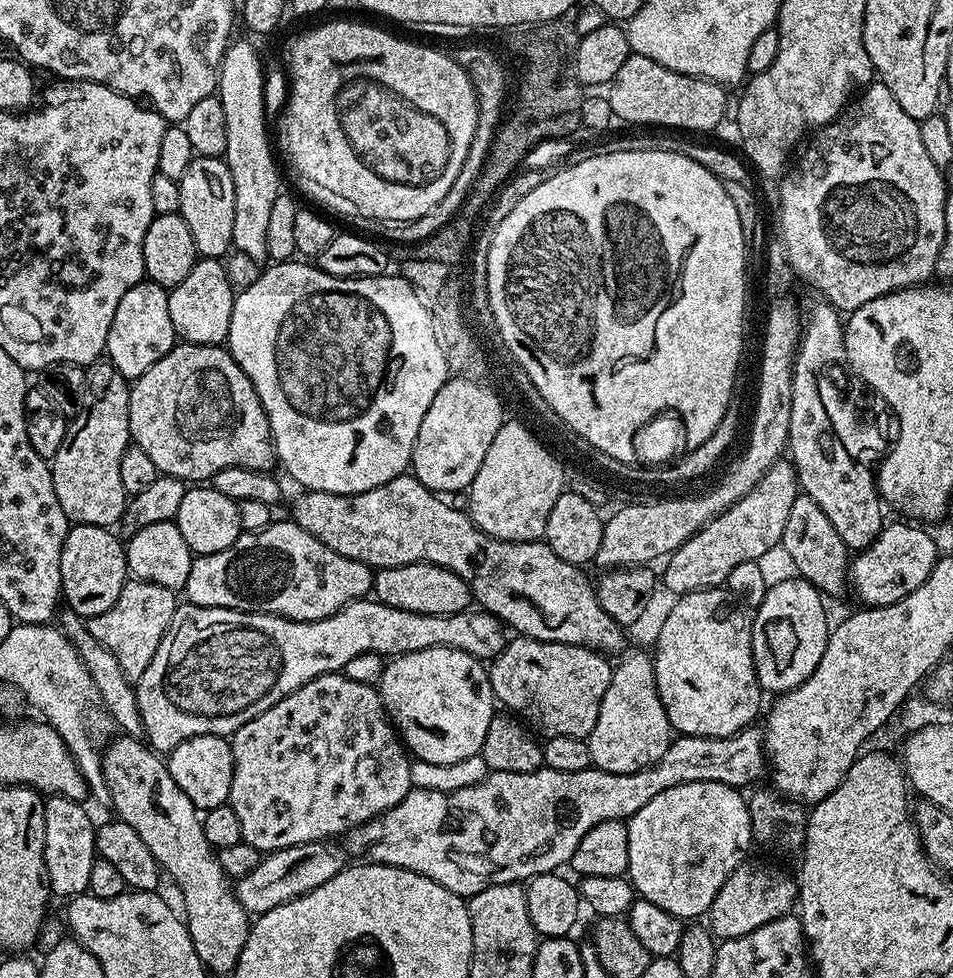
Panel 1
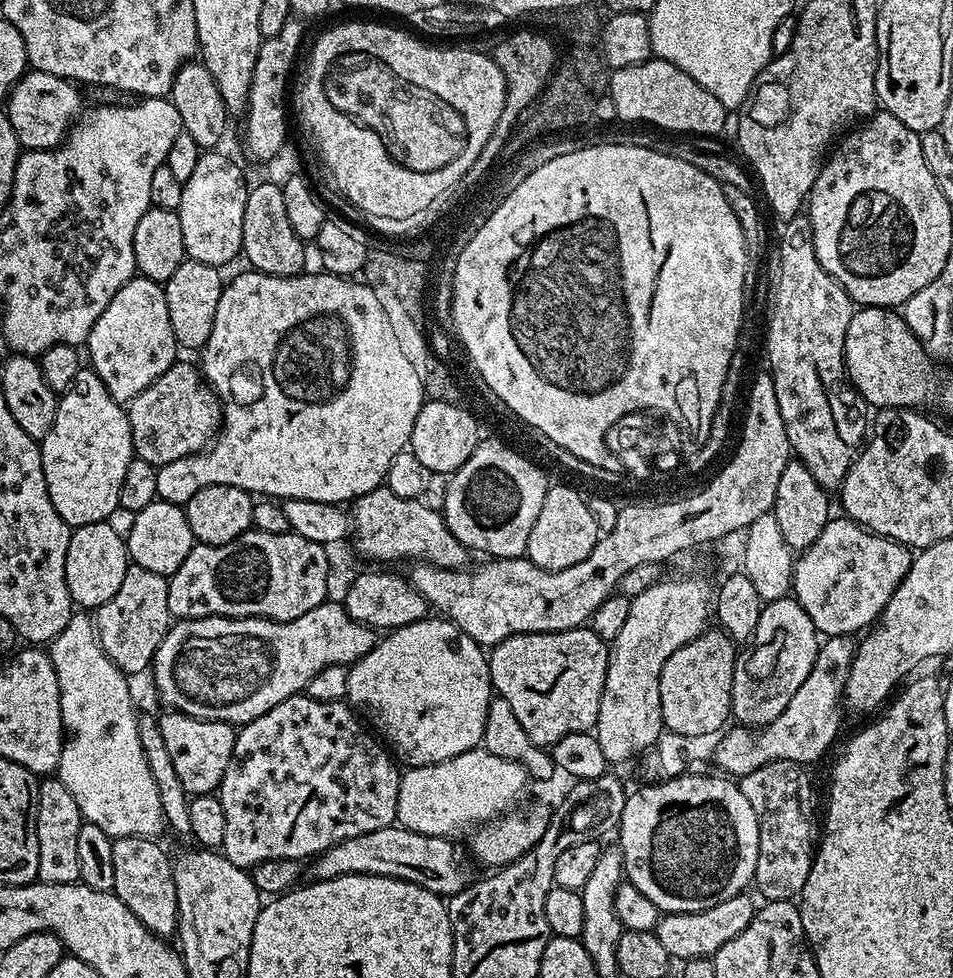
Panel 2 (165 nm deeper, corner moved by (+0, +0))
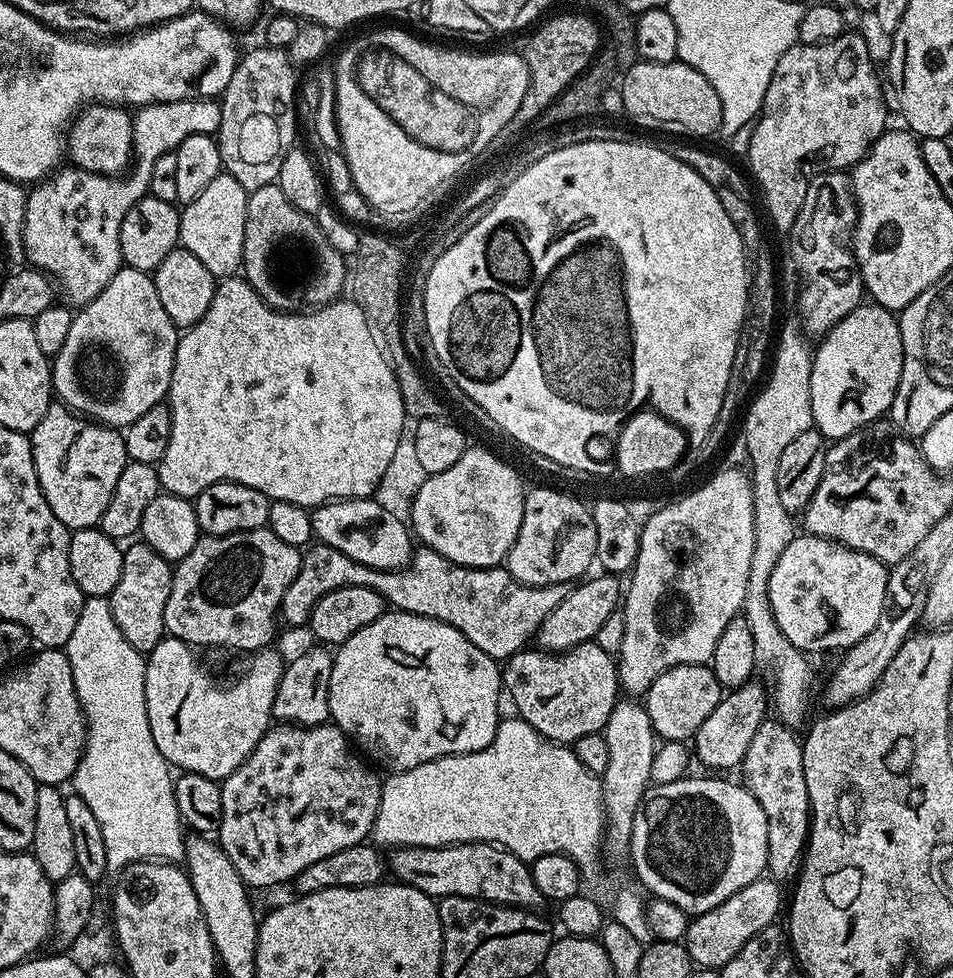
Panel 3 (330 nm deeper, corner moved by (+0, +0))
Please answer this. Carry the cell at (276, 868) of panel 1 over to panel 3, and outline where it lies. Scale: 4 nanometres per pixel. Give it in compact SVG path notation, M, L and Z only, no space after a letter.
M451 844L445 848L398 848L391 853L390 872L399 883L409 884L433 898L465 896L540 912L546 901L542 890L534 886L532 869L499 844Z

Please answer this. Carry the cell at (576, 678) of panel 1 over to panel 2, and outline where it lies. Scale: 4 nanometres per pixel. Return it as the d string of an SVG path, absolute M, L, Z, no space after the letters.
M588 626L561 632L518 634L491 649L492 656L487 657L488 679L495 695L510 702L515 717L534 743L551 746L558 742L558 738L566 738L566 734L592 732L595 729L606 682L609 651L606 641L598 638L598 634L594 634Z

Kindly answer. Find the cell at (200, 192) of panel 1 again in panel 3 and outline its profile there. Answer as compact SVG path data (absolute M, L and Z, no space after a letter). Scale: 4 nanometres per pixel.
M221 174L214 178L214 182L210 182L210 186L206 186L206 190L202 190L202 194L198 194L198 198L194 198L194 202L183 205L180 214L180 244L186 250L190 250L190 254L194 254L194 258L198 258L198 262L202 262L202 266L206 266L206 270L210 270L212 276L232 278L241 271L244 262L244 231L249 195L242 182L238 182L238 178Z

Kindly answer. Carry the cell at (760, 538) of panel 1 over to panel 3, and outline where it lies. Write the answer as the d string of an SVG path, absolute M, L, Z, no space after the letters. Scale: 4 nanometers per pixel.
M616 574L589 575L565 591L562 602L550 610L550 614L536 633L534 640L543 651L569 652L574 646L595 641L598 629L610 614L622 604L622 580Z

